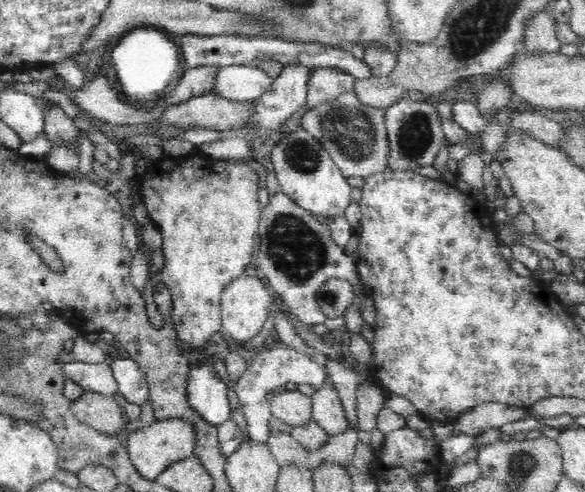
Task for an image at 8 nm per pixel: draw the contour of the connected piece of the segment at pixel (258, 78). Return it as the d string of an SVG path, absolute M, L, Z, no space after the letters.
M252 65L221 66L211 92L230 101L252 102L272 89L273 78Z

